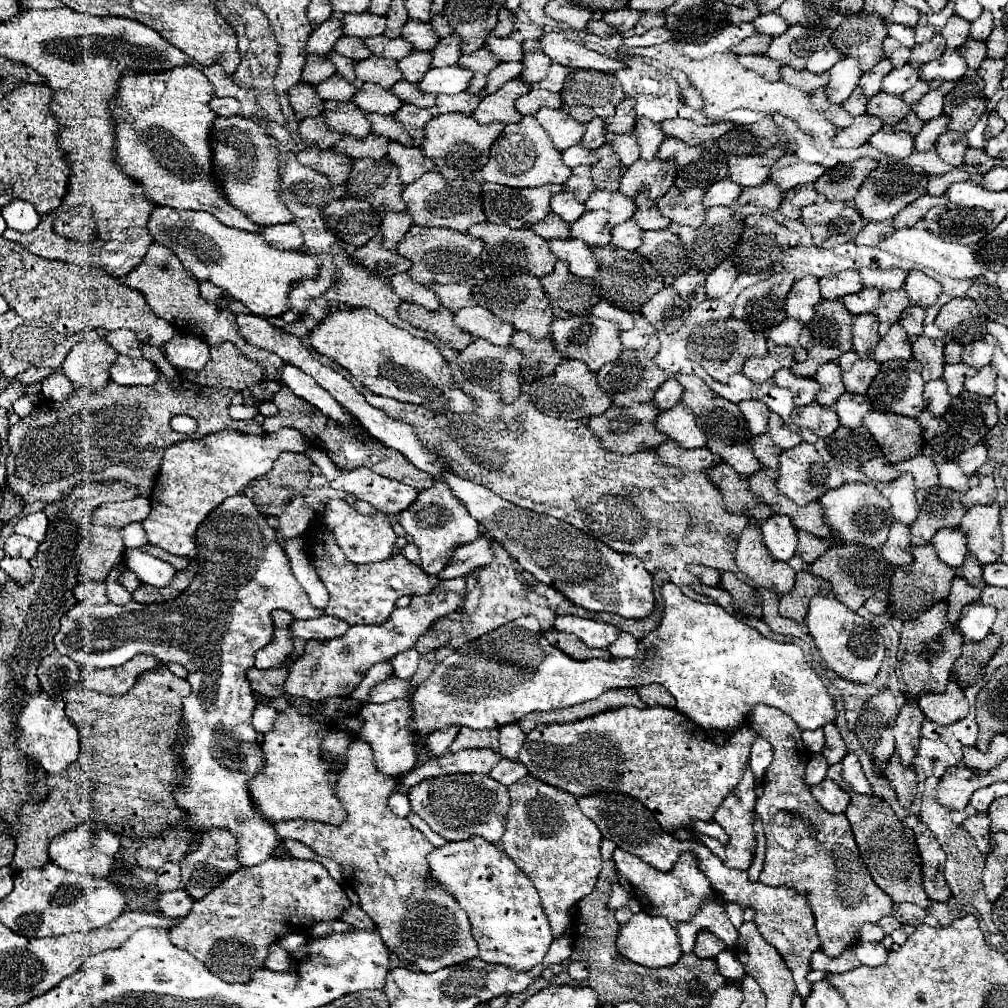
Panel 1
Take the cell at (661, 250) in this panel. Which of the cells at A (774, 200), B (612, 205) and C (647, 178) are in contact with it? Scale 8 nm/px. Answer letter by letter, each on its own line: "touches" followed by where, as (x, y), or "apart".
A: apart
B: apart
C: apart

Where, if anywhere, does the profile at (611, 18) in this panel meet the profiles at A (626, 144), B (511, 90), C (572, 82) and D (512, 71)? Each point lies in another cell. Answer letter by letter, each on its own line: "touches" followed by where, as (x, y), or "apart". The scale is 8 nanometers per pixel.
A: apart
B: apart
C: apart
D: apart

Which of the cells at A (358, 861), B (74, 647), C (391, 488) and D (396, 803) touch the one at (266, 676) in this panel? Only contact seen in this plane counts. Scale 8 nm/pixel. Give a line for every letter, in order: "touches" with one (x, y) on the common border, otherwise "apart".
A: apart
B: touches (249, 682)
C: apart
D: apart

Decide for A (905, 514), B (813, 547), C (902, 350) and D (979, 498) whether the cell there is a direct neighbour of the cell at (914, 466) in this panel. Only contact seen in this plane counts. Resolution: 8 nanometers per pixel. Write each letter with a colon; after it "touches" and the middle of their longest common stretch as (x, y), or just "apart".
A: touches (912, 476)
B: apart
C: apart
D: apart

